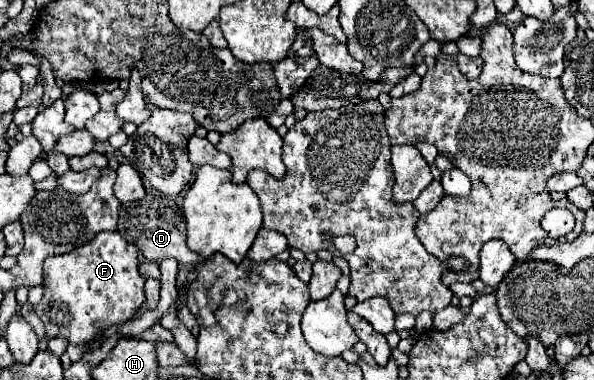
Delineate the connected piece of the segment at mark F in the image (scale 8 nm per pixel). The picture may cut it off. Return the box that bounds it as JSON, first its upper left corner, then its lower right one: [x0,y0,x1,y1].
[36,233,146,345]

